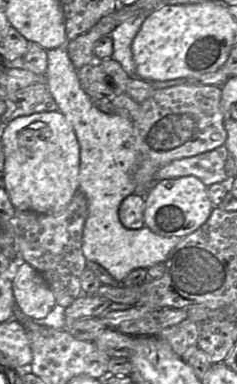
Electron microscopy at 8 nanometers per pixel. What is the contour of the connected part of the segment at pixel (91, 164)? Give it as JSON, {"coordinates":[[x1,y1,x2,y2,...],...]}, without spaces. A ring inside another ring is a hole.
{"coordinates":[[66,46,47,51,46,84,59,111,72,126,80,145,79,189,88,202,88,216,83,228,82,251,86,260,103,266,121,283,137,268,150,268,165,263,168,254,183,238,165,237,147,226,128,229,119,219,122,201,136,191,134,170,137,164,137,140,133,122,118,114,106,114,97,109,82,89]]}

